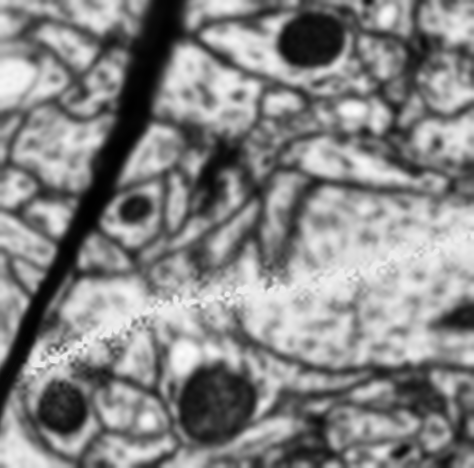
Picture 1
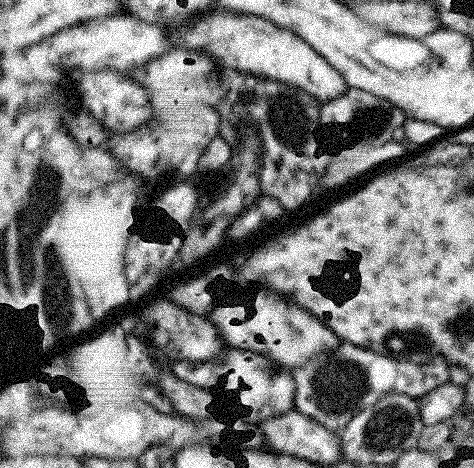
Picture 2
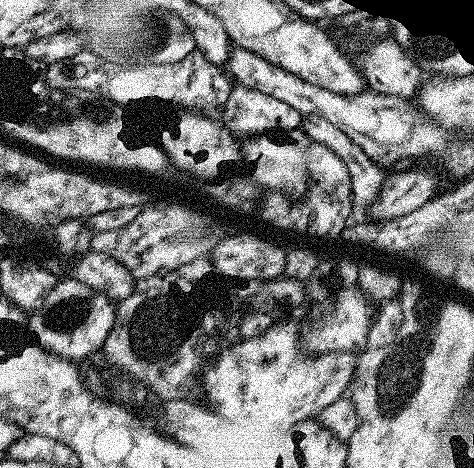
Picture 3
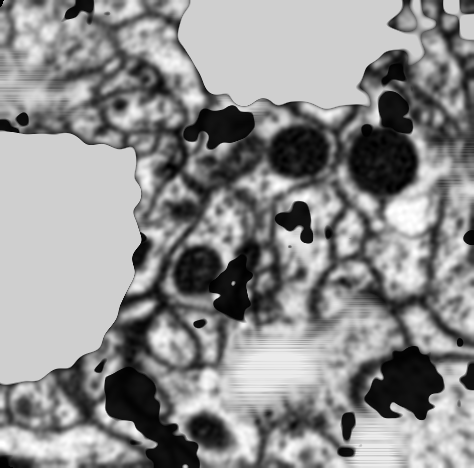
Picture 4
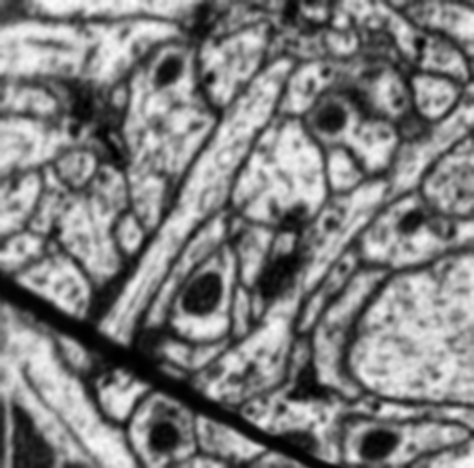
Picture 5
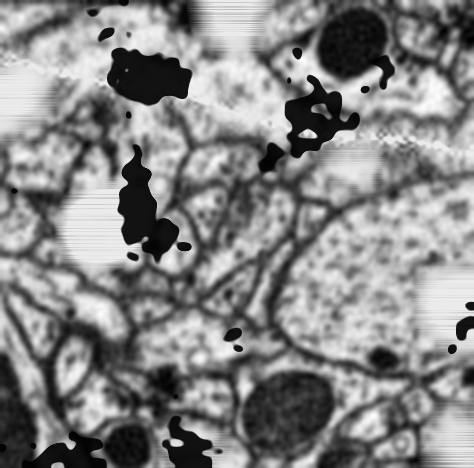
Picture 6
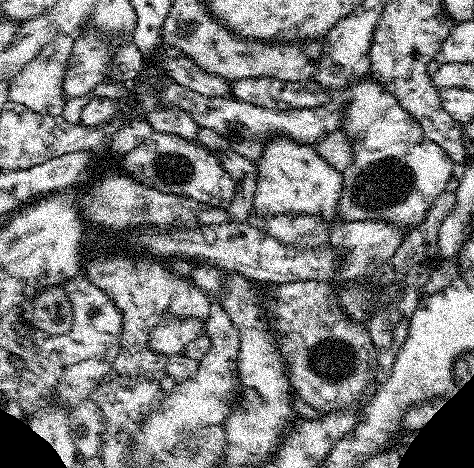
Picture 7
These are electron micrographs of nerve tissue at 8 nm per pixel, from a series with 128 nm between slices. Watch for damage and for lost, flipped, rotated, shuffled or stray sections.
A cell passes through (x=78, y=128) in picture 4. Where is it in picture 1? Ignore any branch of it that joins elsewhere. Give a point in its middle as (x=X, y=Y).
(x=55, y=149)

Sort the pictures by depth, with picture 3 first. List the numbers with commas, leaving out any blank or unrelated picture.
3, 2, 6, 1, 5, 7, 4

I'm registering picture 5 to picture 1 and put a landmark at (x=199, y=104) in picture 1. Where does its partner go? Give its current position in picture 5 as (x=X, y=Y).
(x=282, y=163)

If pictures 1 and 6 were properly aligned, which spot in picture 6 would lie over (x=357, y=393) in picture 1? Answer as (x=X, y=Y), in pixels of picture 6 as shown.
(x=416, y=386)

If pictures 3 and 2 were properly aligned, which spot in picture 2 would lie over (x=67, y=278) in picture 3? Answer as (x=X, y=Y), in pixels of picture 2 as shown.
(x=390, y=146)

